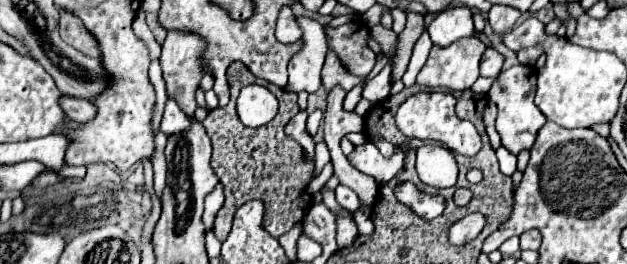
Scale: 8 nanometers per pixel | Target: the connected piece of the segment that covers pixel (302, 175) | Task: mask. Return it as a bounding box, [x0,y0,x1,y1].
[202,62,314,242]

